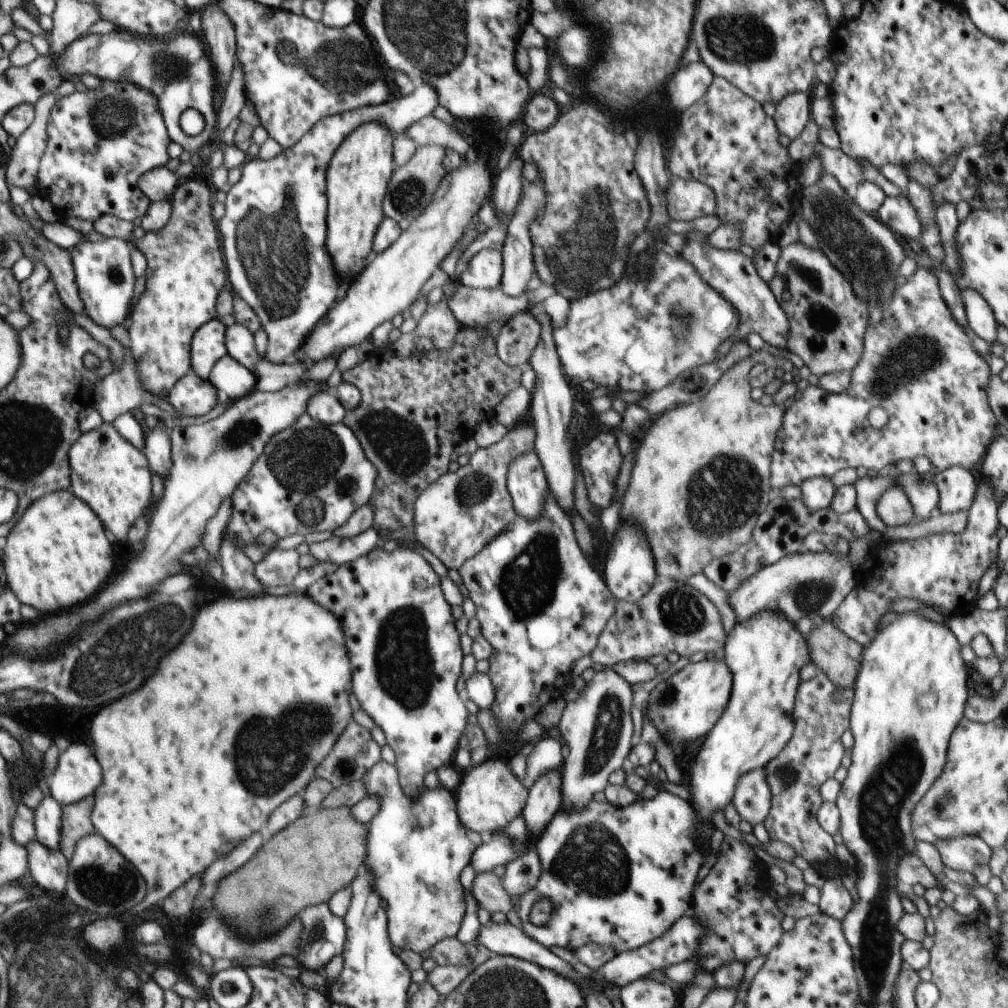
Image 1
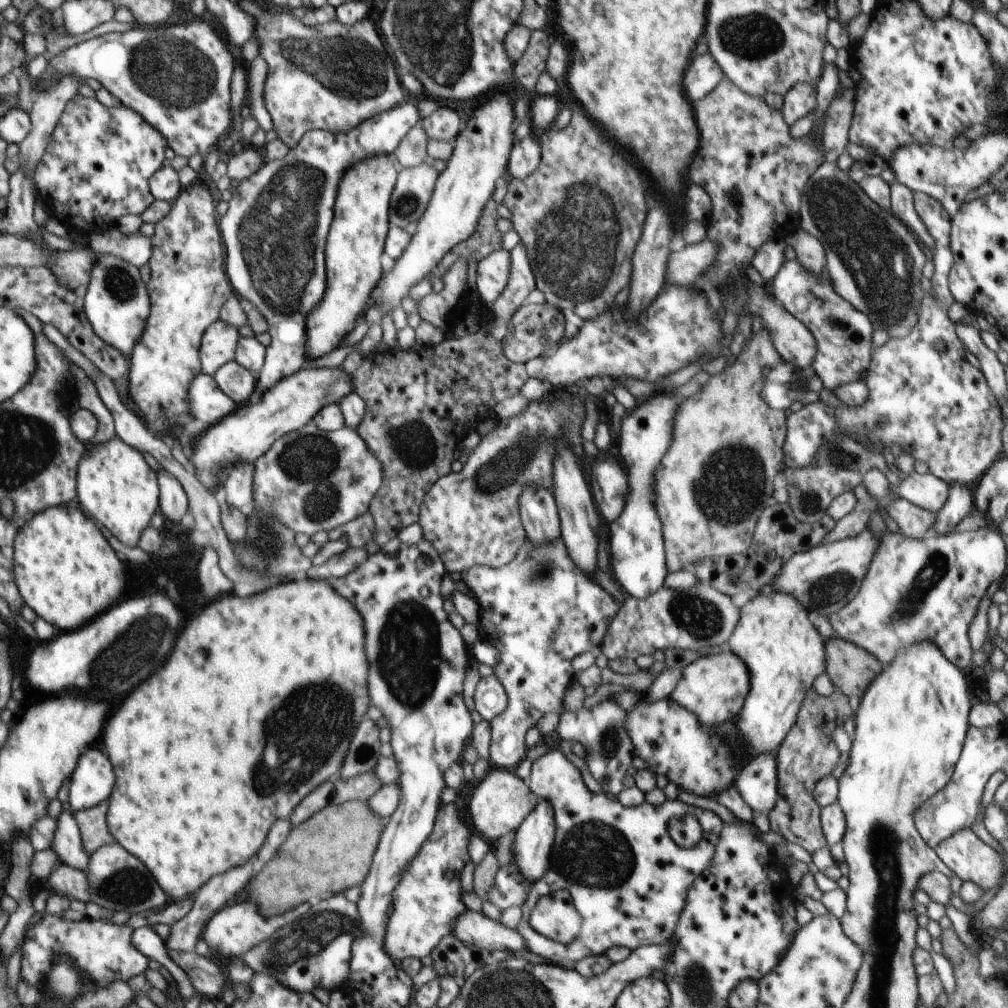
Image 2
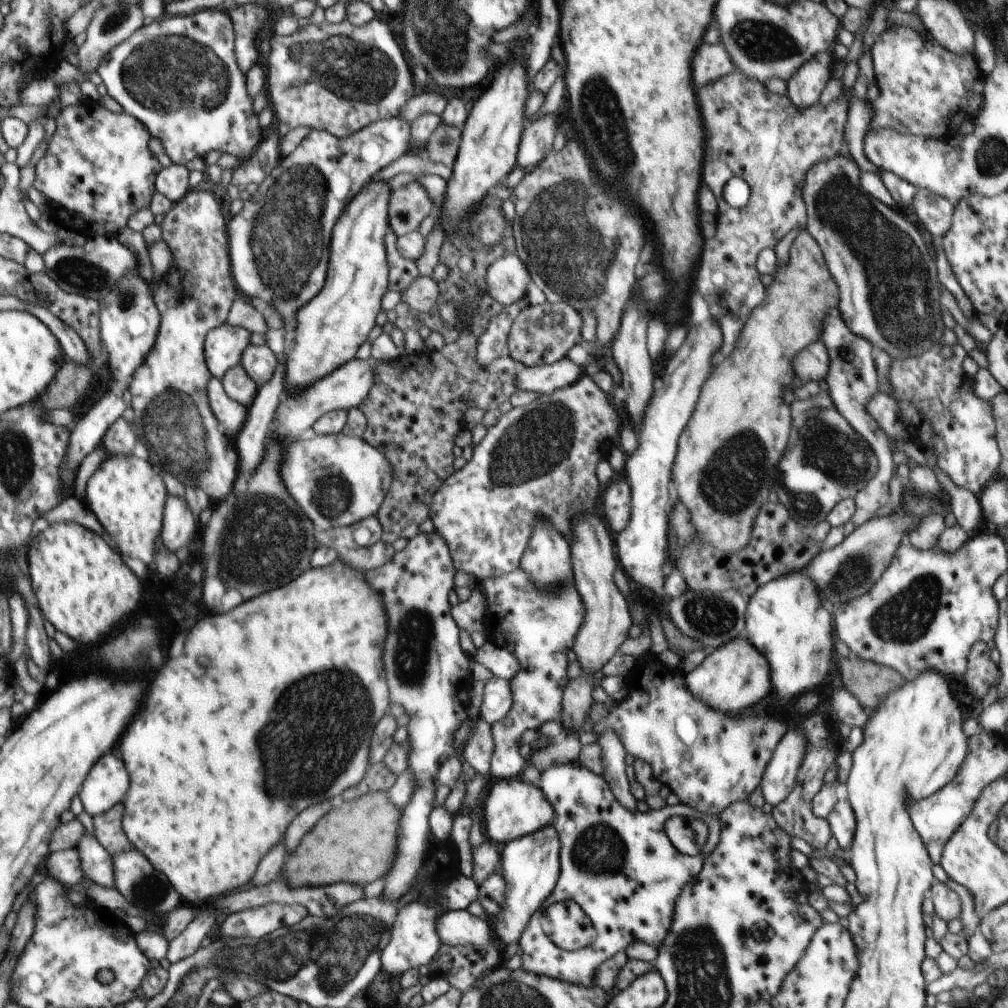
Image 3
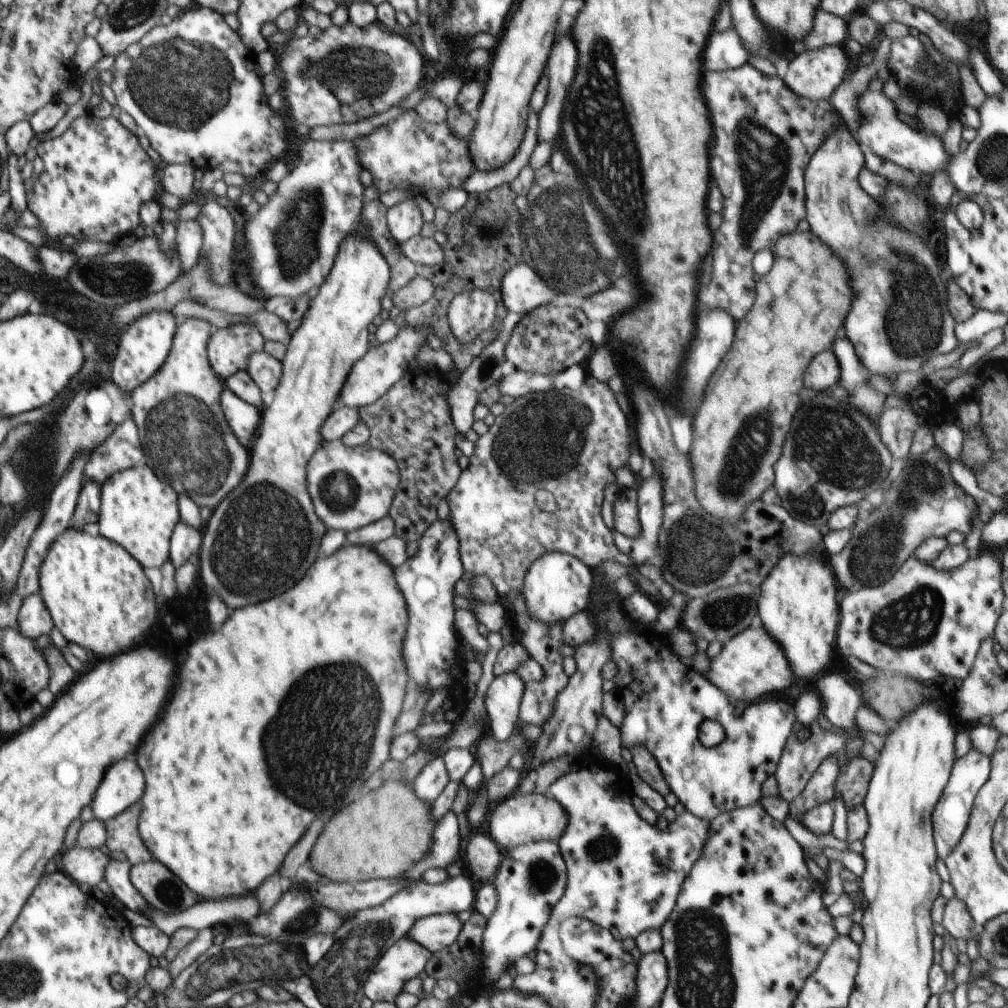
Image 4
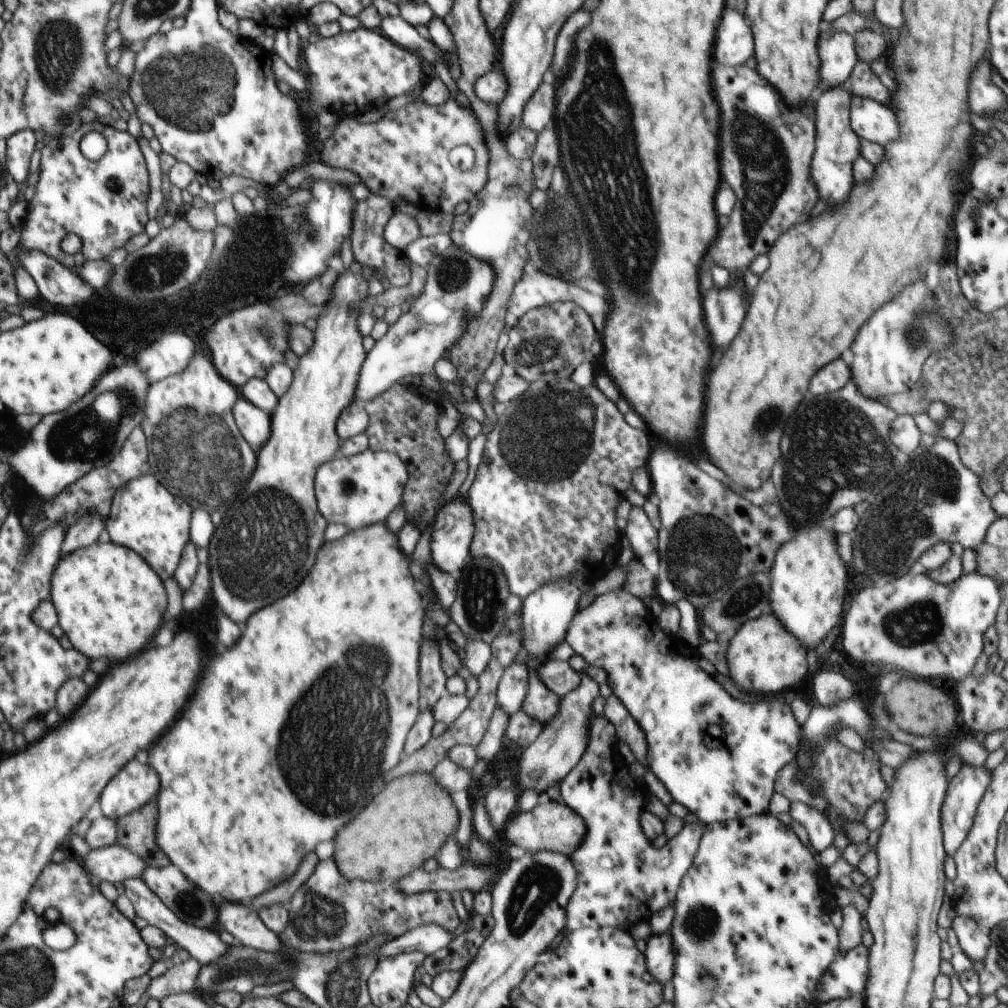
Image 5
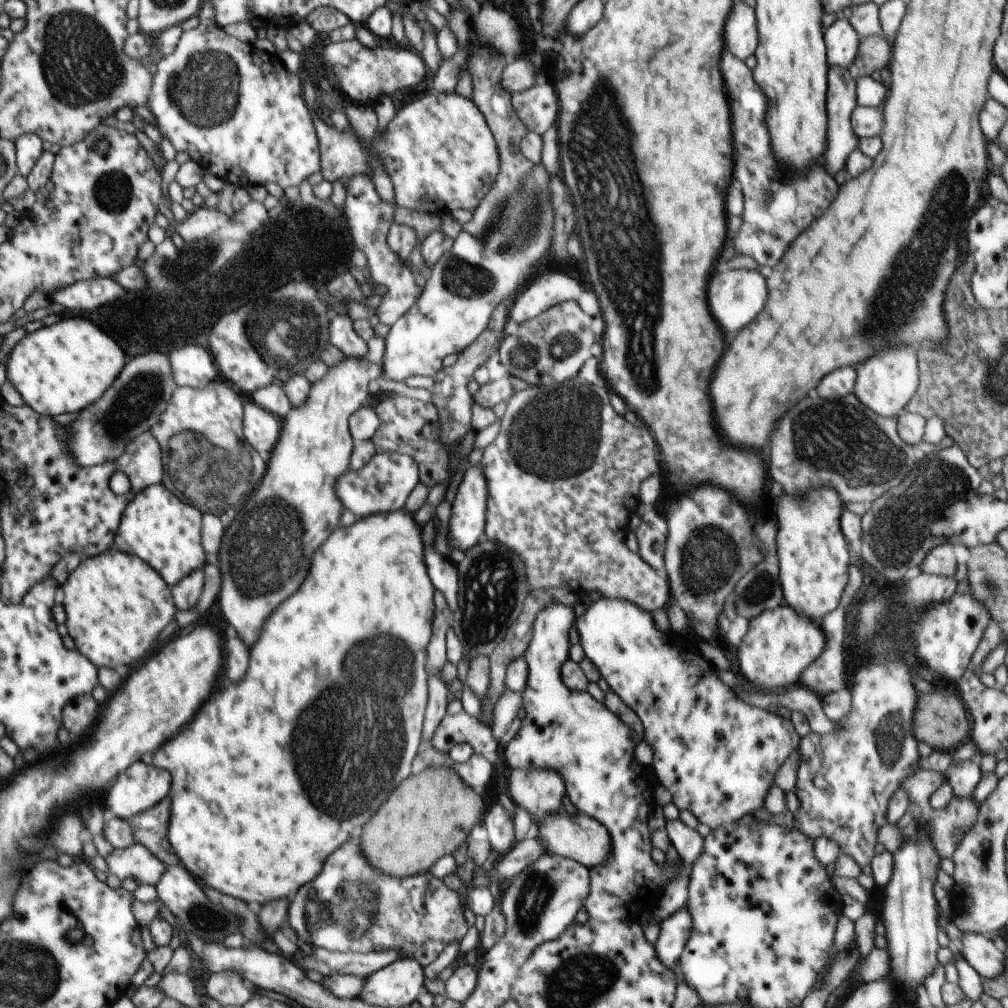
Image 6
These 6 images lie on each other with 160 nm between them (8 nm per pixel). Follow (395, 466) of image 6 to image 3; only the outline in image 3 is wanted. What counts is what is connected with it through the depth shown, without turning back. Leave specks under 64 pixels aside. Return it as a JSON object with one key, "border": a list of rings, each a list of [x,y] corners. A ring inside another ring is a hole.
{"border":[[[338,433],[317,435],[312,440],[283,442],[285,454],[281,463],[283,483],[293,499],[300,505],[306,517],[315,526],[316,532],[330,528],[345,527],[374,516],[381,509],[393,482],[393,466],[378,448],[370,446],[362,437]]]}

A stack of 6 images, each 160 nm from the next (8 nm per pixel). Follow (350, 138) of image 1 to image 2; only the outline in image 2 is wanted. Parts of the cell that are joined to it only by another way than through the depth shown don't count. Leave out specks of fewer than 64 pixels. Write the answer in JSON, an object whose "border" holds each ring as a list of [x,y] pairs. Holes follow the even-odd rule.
{"border":[[[378,155],[367,161],[356,163],[344,173],[339,184],[337,199],[333,206],[333,219],[329,226],[325,245],[325,267],[327,276],[326,290],[316,308],[306,317],[305,354],[310,359],[319,359],[342,345],[342,340],[352,329],[363,321],[364,316],[376,296],[377,287],[384,274],[380,256],[385,252],[385,240],[389,233],[389,210],[391,194],[398,173],[386,155]]]}

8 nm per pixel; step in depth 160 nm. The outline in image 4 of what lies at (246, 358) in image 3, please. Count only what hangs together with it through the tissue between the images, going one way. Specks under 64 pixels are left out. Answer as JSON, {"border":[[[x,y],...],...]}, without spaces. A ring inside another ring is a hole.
{"border":[[[264,350],[252,352],[248,358],[246,372],[262,392],[263,409],[267,408],[274,399],[283,374],[280,360],[276,360]]]}

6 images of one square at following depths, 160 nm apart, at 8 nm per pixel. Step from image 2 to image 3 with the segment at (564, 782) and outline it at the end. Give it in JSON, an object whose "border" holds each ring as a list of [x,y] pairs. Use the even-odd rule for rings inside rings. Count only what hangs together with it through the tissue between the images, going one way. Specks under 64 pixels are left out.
{"border":[[[554,765],[541,774],[539,786],[548,802],[554,807],[555,821],[561,844],[560,876],[555,890],[544,901],[541,910],[532,914],[531,921],[519,940],[521,969],[525,973],[548,976],[586,988],[596,986],[594,974],[605,960],[616,952],[626,950],[630,943],[642,941],[658,948],[666,942],[672,924],[676,898],[682,886],[702,870],[704,856],[708,856],[721,835],[718,815],[701,813],[685,804],[666,805],[660,810],[641,813],[628,810],[616,800],[610,785],[602,775],[593,773],[584,765]],[[672,817],[698,819],[706,824],[708,840],[704,852],[684,856],[674,848],[666,832],[665,822]],[[574,900],[594,922],[598,930],[596,944],[581,948],[581,958],[576,951],[557,947],[542,930],[543,911],[550,905]]]}

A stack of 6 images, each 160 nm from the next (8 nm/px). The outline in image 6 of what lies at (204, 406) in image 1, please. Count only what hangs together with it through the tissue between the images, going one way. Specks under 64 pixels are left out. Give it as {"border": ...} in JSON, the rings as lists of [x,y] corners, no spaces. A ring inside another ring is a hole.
{"border":[[[253,400],[243,406],[243,432],[245,440],[268,462],[275,444],[279,441],[282,420],[275,414],[264,410]]]}

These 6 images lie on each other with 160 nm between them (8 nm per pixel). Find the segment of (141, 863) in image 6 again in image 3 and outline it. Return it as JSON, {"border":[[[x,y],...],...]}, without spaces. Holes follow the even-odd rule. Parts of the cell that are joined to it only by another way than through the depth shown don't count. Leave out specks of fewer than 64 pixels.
{"border":[[[76,848],[56,851],[56,854],[52,854],[52,858],[48,858],[46,868],[52,878],[58,879],[70,888],[78,885],[85,876]]]}

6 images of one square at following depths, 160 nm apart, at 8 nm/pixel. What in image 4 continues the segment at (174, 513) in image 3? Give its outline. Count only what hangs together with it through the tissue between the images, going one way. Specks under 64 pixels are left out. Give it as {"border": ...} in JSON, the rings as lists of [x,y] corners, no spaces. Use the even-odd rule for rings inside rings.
{"border":[[[178,520],[170,536],[170,561],[174,567],[182,566],[190,555],[201,551],[201,531],[188,526],[184,520]]]}

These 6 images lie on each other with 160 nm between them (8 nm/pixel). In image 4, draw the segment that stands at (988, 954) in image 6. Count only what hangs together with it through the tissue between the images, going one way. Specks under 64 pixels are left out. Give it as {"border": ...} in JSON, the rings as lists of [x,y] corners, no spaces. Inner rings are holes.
{"border":[[[956,896],[946,903],[941,925],[954,939],[962,938],[966,941],[977,938],[978,941],[980,929],[968,912],[966,904]]]}

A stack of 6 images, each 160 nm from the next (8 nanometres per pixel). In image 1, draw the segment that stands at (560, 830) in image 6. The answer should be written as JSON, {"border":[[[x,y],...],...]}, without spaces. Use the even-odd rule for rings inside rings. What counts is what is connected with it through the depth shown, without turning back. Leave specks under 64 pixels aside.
{"border":[[[507,758],[485,760],[482,764],[472,767],[463,777],[456,792],[457,813],[460,822],[477,833],[500,833],[511,820],[521,814],[528,798],[528,789],[511,771]]]}

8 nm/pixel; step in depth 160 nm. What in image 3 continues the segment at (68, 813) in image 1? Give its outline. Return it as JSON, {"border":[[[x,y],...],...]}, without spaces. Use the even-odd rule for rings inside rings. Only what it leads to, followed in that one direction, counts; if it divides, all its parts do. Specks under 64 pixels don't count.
{"border":[[[120,802],[113,806],[108,812],[93,817],[96,830],[96,840],[111,855],[119,855],[124,851],[132,851],[134,848],[130,839],[124,832],[122,821],[125,814],[124,805]]]}

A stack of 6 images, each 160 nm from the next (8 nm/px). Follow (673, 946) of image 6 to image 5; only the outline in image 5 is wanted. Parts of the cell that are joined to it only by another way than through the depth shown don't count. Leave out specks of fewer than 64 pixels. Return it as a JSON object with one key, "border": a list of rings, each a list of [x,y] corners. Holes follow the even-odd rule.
{"border":[[[670,931],[664,934],[653,934],[646,940],[646,968],[660,984],[667,983],[674,975],[674,952]]]}

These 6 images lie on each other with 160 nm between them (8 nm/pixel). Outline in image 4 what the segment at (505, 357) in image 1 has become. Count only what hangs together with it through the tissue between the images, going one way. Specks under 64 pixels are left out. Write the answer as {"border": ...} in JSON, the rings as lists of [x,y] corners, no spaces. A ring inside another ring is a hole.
{"border":[[[538,306],[522,315],[505,346],[506,359],[516,370],[539,374],[557,374],[578,362],[587,361],[594,347],[590,340],[589,321],[581,308],[572,306]]]}

